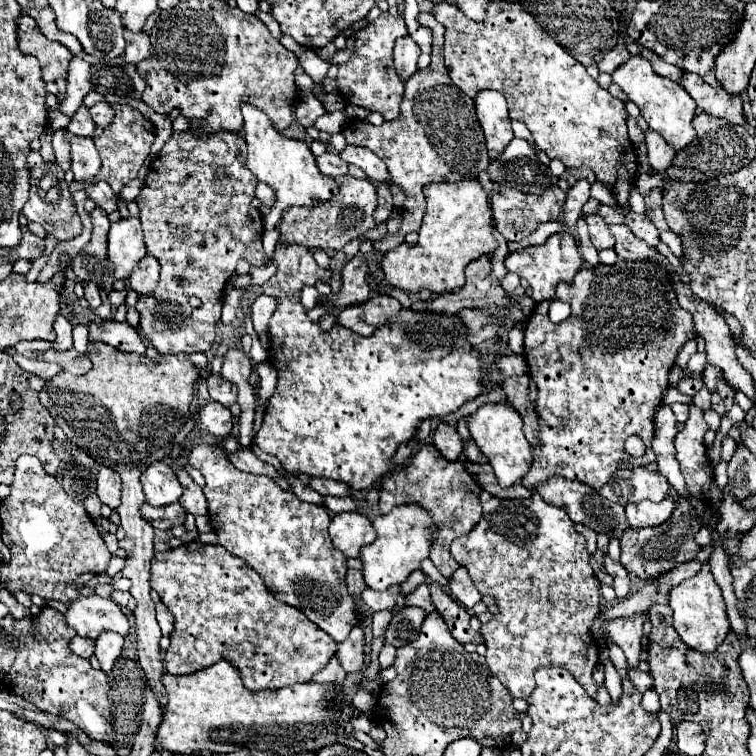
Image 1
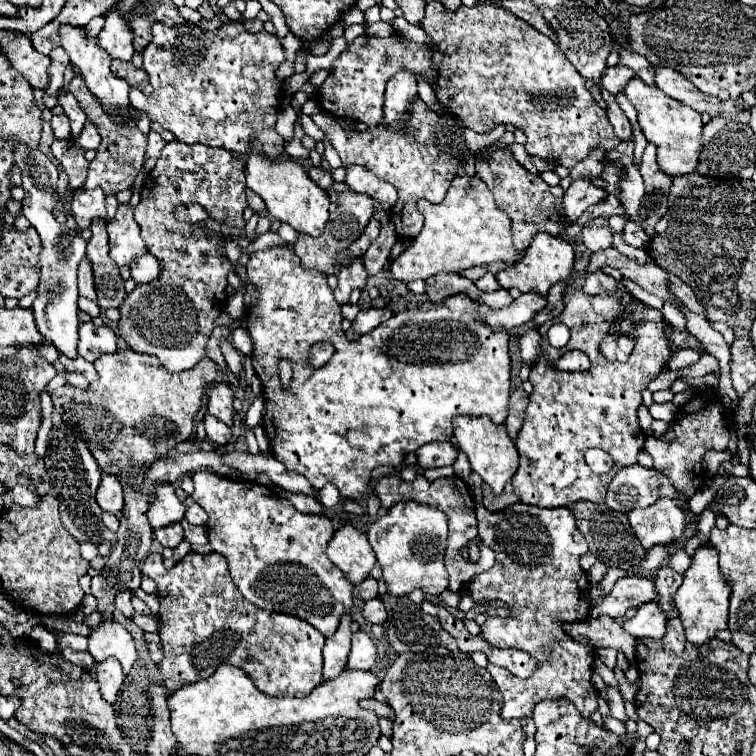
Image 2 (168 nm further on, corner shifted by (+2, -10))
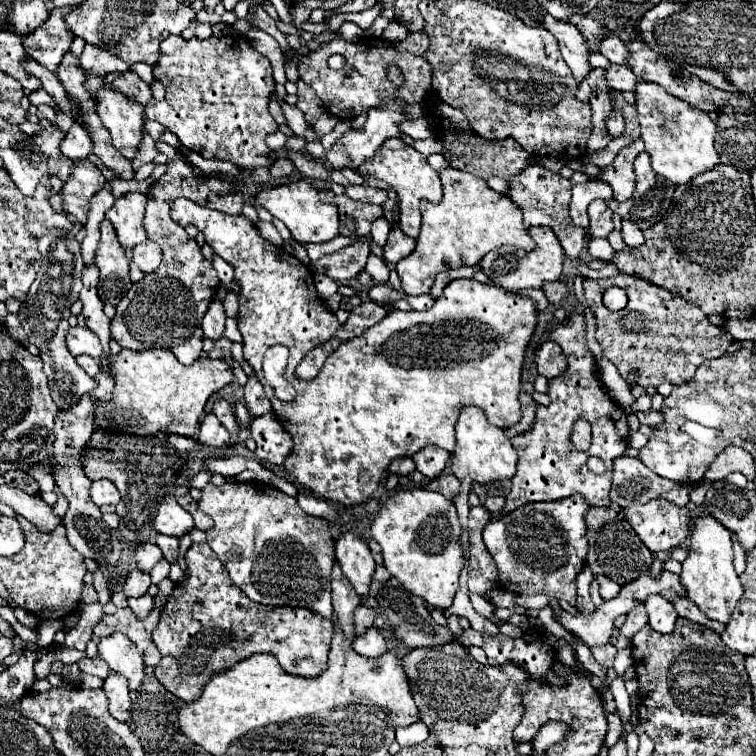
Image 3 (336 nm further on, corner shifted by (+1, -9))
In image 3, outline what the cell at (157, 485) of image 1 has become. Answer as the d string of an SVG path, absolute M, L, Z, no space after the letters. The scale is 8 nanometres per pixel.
M166 496L164 502L158 508L158 514L154 518L154 528L160 534L182 538L194 528L192 516L176 502L174 496Z

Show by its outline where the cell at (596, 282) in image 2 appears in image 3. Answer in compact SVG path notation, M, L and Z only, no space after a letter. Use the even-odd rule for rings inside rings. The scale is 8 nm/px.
M620 274L620 280L584 280L584 294L598 320L596 338L606 358L610 358L628 384L658 388L662 382L670 382L672 386L680 386L694 376L704 360L720 358L734 342L732 334L722 326L710 324L706 314L694 302L628 274ZM610 286L626 290L626 308L612 312L602 304L602 294ZM630 374L636 378L628 380Z

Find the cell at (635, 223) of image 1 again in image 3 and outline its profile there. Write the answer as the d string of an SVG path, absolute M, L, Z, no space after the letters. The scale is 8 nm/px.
M622 220L622 230L620 232L622 232L622 238L624 238L626 246L636 248L636 246L640 246L644 242L642 230L634 222L630 222L630 220Z

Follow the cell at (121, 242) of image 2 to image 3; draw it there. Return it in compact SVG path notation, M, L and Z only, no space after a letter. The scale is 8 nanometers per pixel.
M126 192L120 196L106 212L106 218L114 224L118 240L122 248L134 248L136 244L146 242L146 230L142 226L144 210L146 210L146 196L140 192Z

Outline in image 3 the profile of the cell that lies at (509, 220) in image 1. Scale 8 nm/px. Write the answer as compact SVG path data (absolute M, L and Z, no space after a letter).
M532 164L526 170L522 170L522 174L518 174L518 178L510 180L510 198L514 200L516 206L520 206L524 210L524 226L550 226L554 230L554 234L558 236L564 254L568 258L576 260L586 246L584 244L586 228L580 228L570 220L570 214L568 214L570 188L572 188L572 184L568 178L564 178L556 172L550 172L538 164Z

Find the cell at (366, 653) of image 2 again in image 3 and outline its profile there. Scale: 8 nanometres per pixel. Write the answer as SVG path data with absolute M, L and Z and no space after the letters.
M370 628L362 638L354 638L352 646L358 654L368 656L368 658L378 658L388 650L384 636L376 628Z

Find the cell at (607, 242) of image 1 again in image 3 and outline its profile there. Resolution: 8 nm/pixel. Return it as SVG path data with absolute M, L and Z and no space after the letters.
M594 200L594 202L590 202L588 214L590 214L590 228L588 230L590 230L592 236L606 238L614 230L612 210L610 210L610 206L608 206L606 200Z

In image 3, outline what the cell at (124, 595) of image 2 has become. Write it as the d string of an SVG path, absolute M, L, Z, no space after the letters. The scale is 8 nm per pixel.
M134 568L134 570L128 574L126 582L124 582L124 596L126 596L126 598L140 598L140 596L144 596L144 594L148 592L150 584L152 584L152 582L150 582L150 574Z

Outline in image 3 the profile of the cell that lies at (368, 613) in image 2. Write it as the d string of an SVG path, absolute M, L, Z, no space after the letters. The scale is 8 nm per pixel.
M358 606L358 610L354 612L354 636L366 634L366 630L372 628L372 622L374 622L376 614L378 612L370 606Z

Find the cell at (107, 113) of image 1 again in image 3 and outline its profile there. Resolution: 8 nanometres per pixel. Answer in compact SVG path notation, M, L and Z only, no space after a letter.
M74 124L60 142L60 152L70 160L84 160L92 152L92 140L82 126Z

